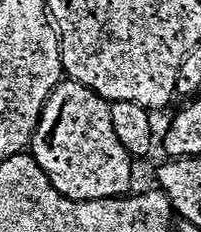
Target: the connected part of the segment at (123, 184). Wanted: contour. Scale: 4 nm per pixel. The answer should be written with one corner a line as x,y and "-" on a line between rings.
64,78
51,91
41,110
31,135
29,155
41,166
52,186
70,200
104,200
132,191
133,158
113,131
110,109
110,103
89,90
89,86

